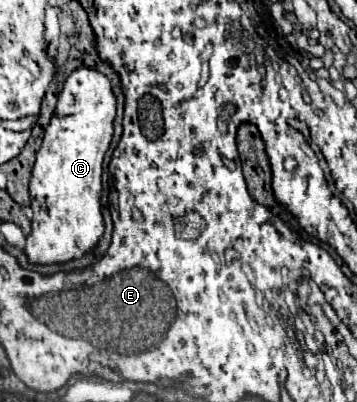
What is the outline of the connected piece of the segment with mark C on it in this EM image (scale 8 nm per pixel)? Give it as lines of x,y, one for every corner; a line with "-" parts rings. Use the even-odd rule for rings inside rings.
96,68
74,70
58,96
56,112
46,128
30,178
32,232
24,246
30,264
64,264
78,260
102,240
102,162
112,142
114,118
116,96
110,80

